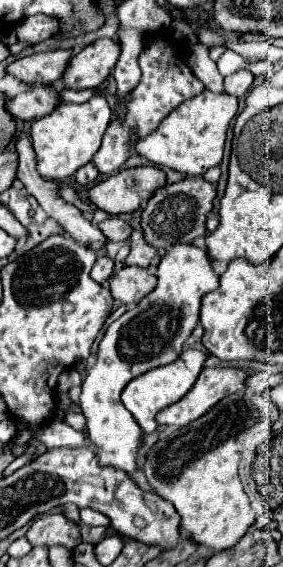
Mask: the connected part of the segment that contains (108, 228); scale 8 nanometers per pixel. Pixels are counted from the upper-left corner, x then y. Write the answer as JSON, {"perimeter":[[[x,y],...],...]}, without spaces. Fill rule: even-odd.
{"perimeter":[[[109,217],[103,223],[99,223],[97,227],[105,233],[105,237],[109,241],[127,241],[133,233],[133,227],[127,221],[119,219],[119,217]]]}

